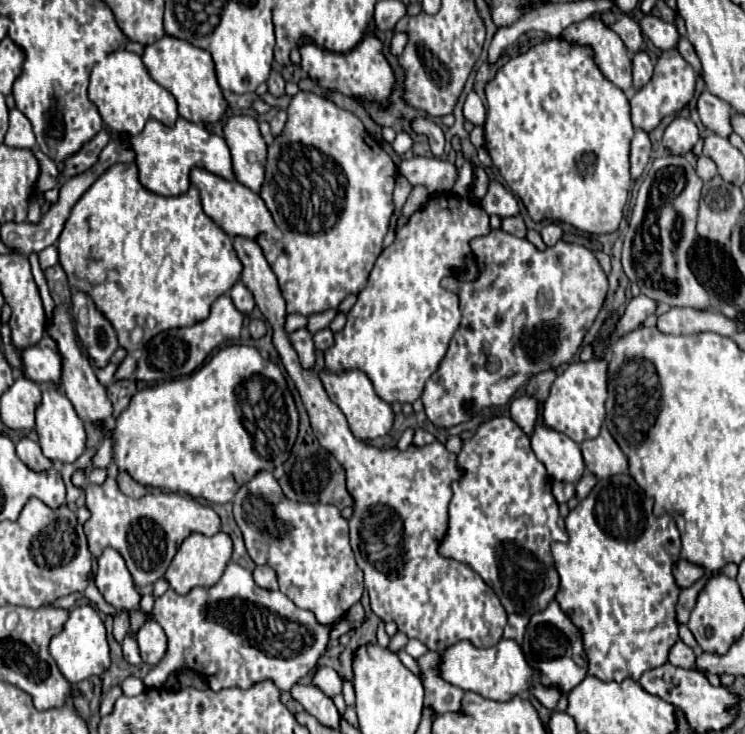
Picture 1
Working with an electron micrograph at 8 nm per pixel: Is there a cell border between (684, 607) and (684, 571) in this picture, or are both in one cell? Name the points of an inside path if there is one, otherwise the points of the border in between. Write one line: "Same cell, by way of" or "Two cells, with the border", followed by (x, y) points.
Two cells, with the border (680, 590), (686, 589), (687, 587), (691, 587), (693, 583), (696, 583), (697, 581), (699, 581), (699, 579), (702, 579), (707, 573)

